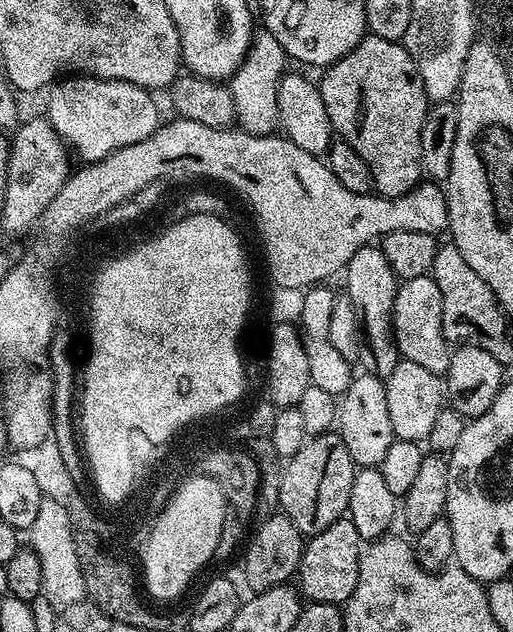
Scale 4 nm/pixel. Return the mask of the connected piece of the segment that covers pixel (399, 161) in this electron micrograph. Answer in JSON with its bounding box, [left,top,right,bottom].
[317,33,429,198]

